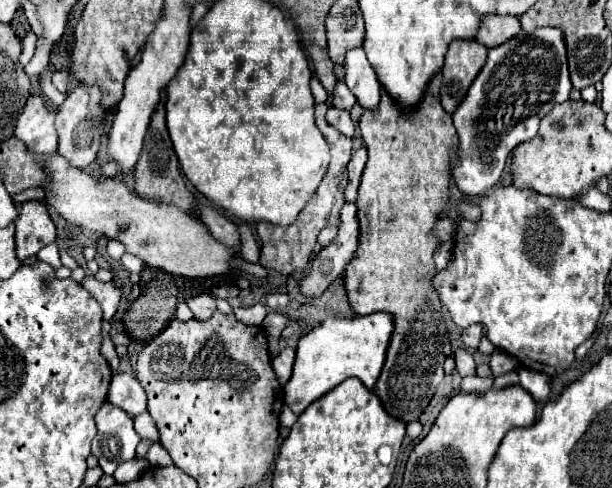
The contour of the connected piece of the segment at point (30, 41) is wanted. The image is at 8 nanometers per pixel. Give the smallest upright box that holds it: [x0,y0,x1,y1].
[19,30,36,66]

